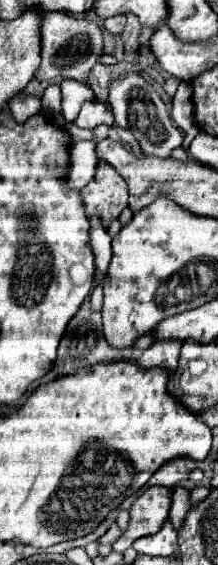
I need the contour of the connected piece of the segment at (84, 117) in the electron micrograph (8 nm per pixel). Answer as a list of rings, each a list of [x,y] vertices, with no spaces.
[[[89,101],[89,103],[85,103],[81,107],[81,113],[73,123],[77,127],[81,127],[81,129],[93,129],[93,127],[97,127],[101,123],[113,125],[113,119],[115,119],[113,113],[107,111],[101,101]]]

